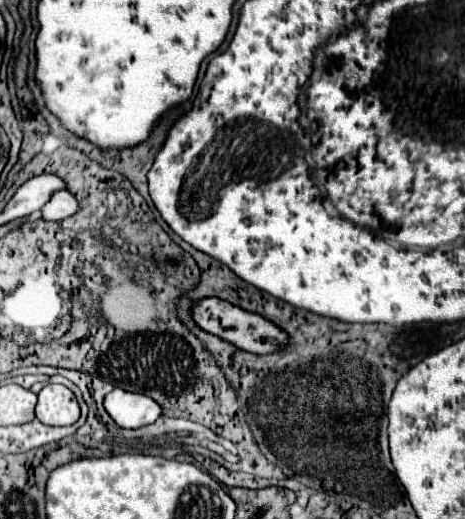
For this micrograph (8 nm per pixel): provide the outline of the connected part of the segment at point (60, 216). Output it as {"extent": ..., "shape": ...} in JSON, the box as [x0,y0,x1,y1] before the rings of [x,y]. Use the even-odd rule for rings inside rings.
{"extent":[42,190,80,220],"shape":[[[60,190],[50,198],[50,202],[42,208],[42,218],[44,220],[64,220],[68,216],[74,216],[80,210],[80,204],[74,194],[68,190]]]}

